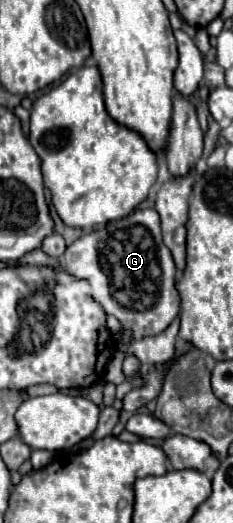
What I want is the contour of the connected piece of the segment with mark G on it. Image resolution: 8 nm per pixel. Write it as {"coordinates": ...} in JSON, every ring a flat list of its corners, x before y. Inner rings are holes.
{"coordinates":[[134,210,130,216,100,226,80,236,66,248,64,268,90,282,92,296,102,304,106,314,120,320,122,328,132,330,134,340,164,332,180,312,180,296,176,294,176,266,170,250,162,242,160,216,156,210]]}

